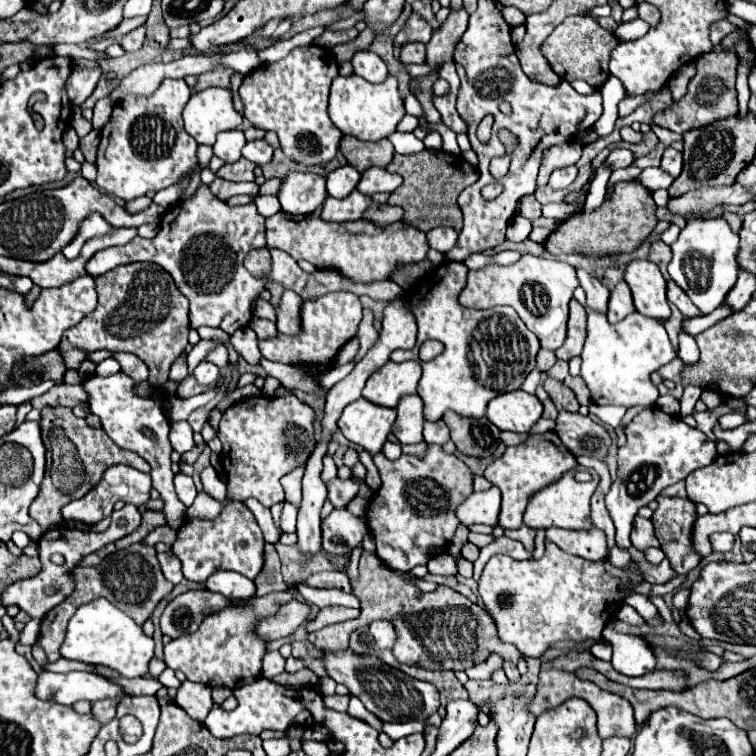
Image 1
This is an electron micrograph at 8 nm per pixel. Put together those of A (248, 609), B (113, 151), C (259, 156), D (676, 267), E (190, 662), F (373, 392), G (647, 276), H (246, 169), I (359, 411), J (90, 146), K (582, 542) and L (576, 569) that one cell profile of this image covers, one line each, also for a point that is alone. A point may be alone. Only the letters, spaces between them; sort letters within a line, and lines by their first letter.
A E
B
C
D
F
G
H
I
J
K
L

